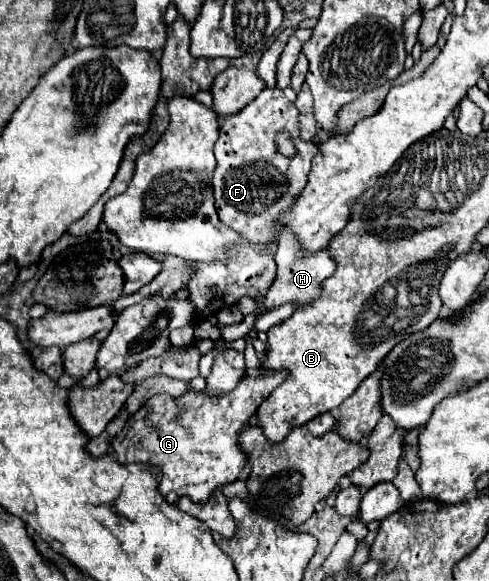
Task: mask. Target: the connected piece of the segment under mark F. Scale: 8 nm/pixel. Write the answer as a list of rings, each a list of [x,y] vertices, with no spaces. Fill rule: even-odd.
[[[263,89],[261,95],[237,115],[225,117],[215,143],[217,167],[213,173],[215,207],[223,225],[247,235],[253,241],[271,241],[275,237],[275,217],[291,205],[291,199],[303,189],[311,159],[319,151],[317,145],[299,139],[297,107],[287,101],[281,89]],[[279,131],[291,133],[297,149],[293,157],[285,157],[277,149]]]

